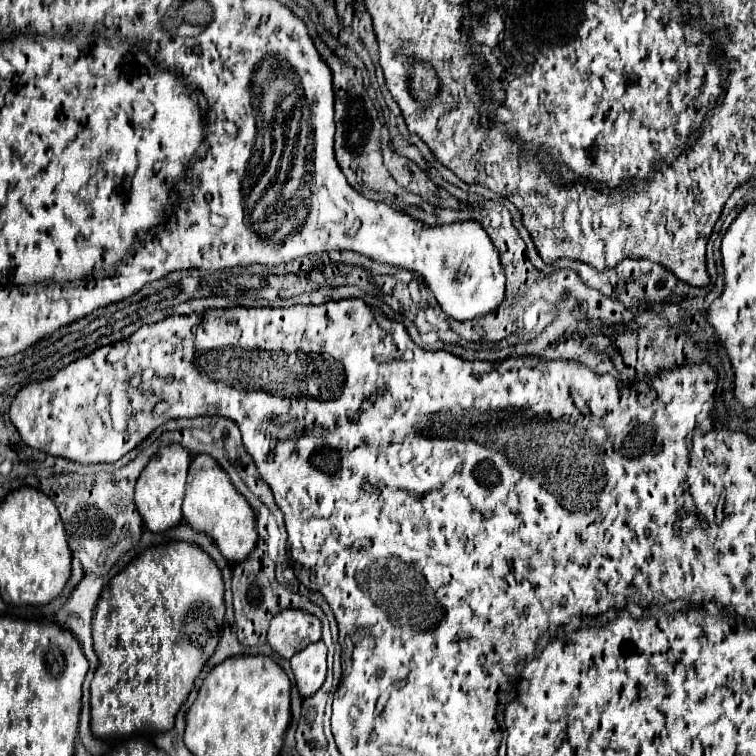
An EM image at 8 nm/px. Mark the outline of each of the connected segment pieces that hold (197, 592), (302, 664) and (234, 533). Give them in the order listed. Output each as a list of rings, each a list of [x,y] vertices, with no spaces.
[[[172,542],[138,564],[114,576],[102,590],[94,608],[94,652],[100,660],[92,678],[92,734],[108,740],[134,730],[170,730],[174,716],[190,694],[206,660],[214,654],[224,620],[224,582],[214,560],[194,544]]]
[[[316,642],[306,646],[290,660],[296,686],[302,698],[308,698],[320,690],[326,678],[326,646],[324,642]]]
[[[196,454],[190,462],[182,514],[186,524],[214,538],[214,542],[222,550],[222,556],[232,564],[248,558],[248,554],[256,546],[256,518],[250,510],[250,504],[246,502],[246,498],[242,498],[242,494],[238,494],[238,490],[234,490],[230,478],[226,478],[226,472],[208,454]]]

